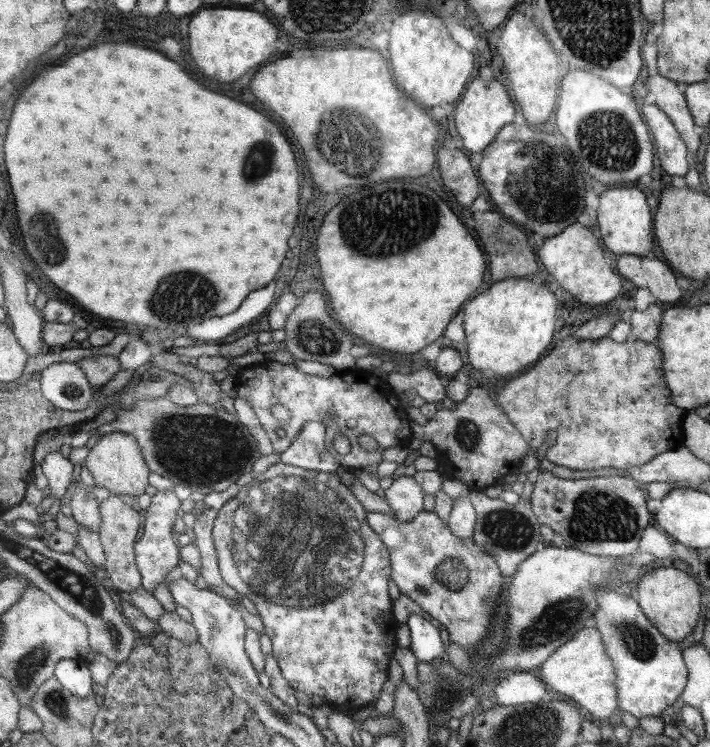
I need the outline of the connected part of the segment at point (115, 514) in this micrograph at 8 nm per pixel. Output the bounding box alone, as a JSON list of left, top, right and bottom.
[99,494,143,595]

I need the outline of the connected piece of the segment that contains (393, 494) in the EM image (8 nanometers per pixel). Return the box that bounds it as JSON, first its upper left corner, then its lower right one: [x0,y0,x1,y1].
[381,476,425,522]

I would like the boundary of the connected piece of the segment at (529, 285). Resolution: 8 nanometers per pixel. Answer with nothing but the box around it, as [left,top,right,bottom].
[464,278,558,378]

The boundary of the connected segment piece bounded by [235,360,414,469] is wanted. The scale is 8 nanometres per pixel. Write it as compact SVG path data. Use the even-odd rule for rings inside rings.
M265 361L241 367L236 374L238 397L247 401L261 422L263 430L273 445L273 452L280 454L287 451L295 438L302 432L306 422L318 421L325 425L325 446L333 453L340 463L346 467L363 469L366 466L380 463L382 451L392 446L408 446L414 434L410 432L409 417L403 410L399 398L386 390L384 386L370 386L362 382L346 382L338 373L331 378L310 376L296 369L294 365L280 364L276 361ZM272 406L284 406L290 410L290 419L280 421L272 414ZM336 436L348 438L352 449L346 456L342 456L333 449ZM360 436L372 436L379 445L378 452L366 452L358 446Z

